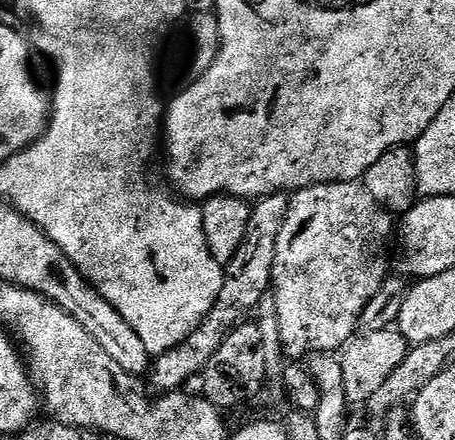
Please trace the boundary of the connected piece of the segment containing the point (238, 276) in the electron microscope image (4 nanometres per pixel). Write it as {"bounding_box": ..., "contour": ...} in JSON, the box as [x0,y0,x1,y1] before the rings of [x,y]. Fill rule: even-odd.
{"bounding_box":[147,192,289,393],"contour":[[[274,192],[272,196],[262,196],[249,209],[249,221],[245,227],[245,237],[231,262],[224,265],[225,277],[223,290],[219,290],[219,298],[215,298],[215,306],[203,318],[203,322],[179,346],[167,350],[152,361],[147,373],[147,384],[154,393],[175,392],[186,387],[189,379],[200,377],[201,372],[211,362],[215,350],[223,346],[230,332],[246,319],[245,316],[261,299],[266,299],[273,283],[273,267],[275,266],[275,242],[279,238],[279,230],[287,218],[289,196],[284,192]]]}

